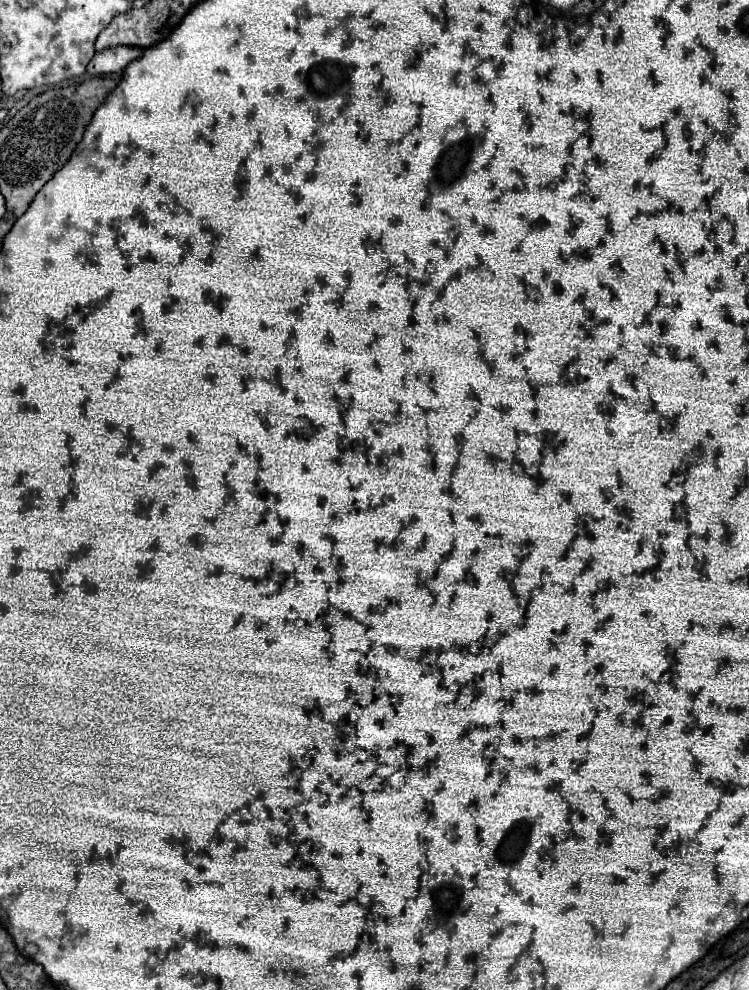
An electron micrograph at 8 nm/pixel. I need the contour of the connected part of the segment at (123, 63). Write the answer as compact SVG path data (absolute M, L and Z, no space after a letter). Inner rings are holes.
M116 46L104 52L96 52L96 56L88 64L88 74L94 76L94 74L122 72L140 54L142 54L140 48L128 48L128 46Z

